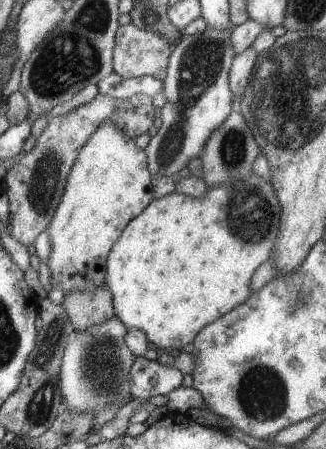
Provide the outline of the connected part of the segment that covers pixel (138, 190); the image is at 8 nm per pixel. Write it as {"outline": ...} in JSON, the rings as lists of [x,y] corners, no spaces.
{"outline":[[[103,122],[99,129],[96,129],[95,133],[92,133],[92,136],[85,142],[85,145],[80,149],[80,152],[77,154],[76,160],[68,173],[68,178],[65,184],[65,191],[63,192],[62,198],[50,219],[49,225],[46,227],[47,237],[49,240],[50,252],[47,255],[45,260],[46,267],[48,268],[48,273],[50,273],[50,286],[51,290],[58,290],[62,292],[63,297],[71,292],[79,293],[91,293],[94,292],[97,288],[105,285],[106,278],[106,259],[112,245],[118,240],[118,237],[122,234],[124,227],[130,222],[136,215],[139,215],[142,212],[142,209],[151,203],[154,199],[154,195],[150,190],[151,174],[149,173],[147,167],[147,158],[146,153],[143,150],[140,150],[134,144],[134,138],[127,137],[123,135],[111,122]]]}

